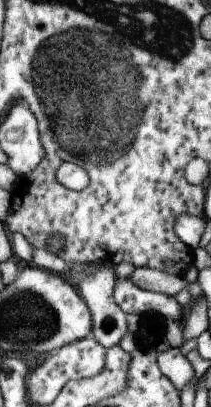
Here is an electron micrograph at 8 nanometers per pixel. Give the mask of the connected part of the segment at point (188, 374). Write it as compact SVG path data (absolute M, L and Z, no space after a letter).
M165 349L165 351L157 351L157 365L161 369L161 373L179 389L181 389L195 377L195 371L189 363L189 359L181 353L181 349Z

